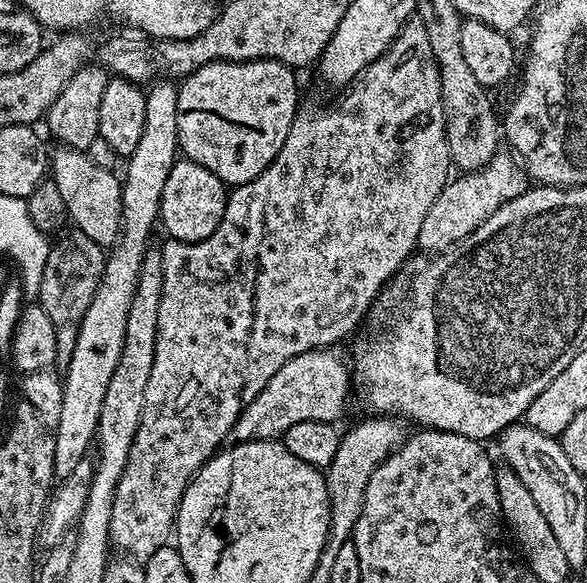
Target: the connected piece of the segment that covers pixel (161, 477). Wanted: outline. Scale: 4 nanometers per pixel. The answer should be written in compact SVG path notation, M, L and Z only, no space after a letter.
M412 19L404 23L403 30L397 35L394 43L382 55L367 68L366 71L360 73L350 85L346 86L343 98L336 105L331 105L328 109L306 109L300 108L295 114L293 123L289 127L289 135L285 135L285 143L281 143L281 151L277 151L277 155L273 159L273 163L269 163L269 167L265 167L265 171L261 171L261 175L257 175L257 179L253 179L244 185L236 185L227 194L227 206L225 207L225 215L221 219L221 223L217 227L217 231L213 231L213 235L209 235L209 239L201 239L200 241L173 241L170 239L162 242L163 250L163 286L161 287L161 311L157 311L157 351L153 355L153 372L149 375L149 387L145 387L145 407L141 411L141 423L137 427L137 435L133 439L133 447L129 451L129 459L125 463L125 471L121 475L121 479L115 488L113 495L113 515L109 519L109 531L111 532L111 545L116 549L119 548L120 554L126 555L128 558L134 559L140 563L145 563L153 555L153 551L157 551L163 545L168 544L172 540L173 530L175 527L175 516L179 510L179 501L183 498L183 492L187 489L187 484L195 478L195 474L199 472L201 466L216 453L220 452L221 446L230 438L231 428L233 423L237 423L237 419L241 415L241 411L245 411L245 407L249 403L253 403L253 399L257 399L257 395L261 395L261 391L265 387L265 383L269 383L269 379L273 379L273 375L277 375L277 371L281 371L281 367L285 363L289 363L289 359L293 359L297 355L301 355L310 349L326 349L328 347L338 346L338 341L342 337L347 337L359 325L359 320L367 313L367 308L375 301L375 296L383 289L383 284L398 271L403 265L403 260L410 255L411 252L416 252L419 232L421 231L421 223L425 223L425 215L429 215L429 207L433 207L433 203L437 199L437 195L441 195L441 191L447 186L449 174L452 172L453 166L451 163L451 152L447 146L447 120L443 114L443 96L441 95L441 79L437 71L437 63L433 59L433 51L429 47L429 39L425 35L425 23L421 23L418 19Z

